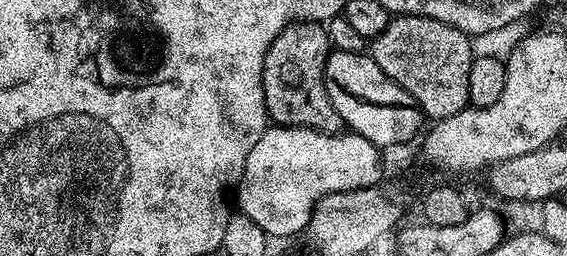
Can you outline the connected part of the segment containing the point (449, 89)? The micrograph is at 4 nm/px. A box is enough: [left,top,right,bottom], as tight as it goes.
[370,16,473,121]

